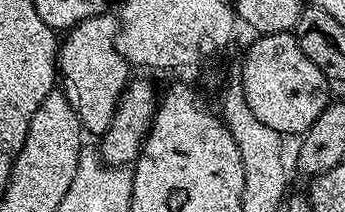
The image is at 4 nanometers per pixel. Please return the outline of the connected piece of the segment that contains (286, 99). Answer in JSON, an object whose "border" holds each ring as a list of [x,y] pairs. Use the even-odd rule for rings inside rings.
{"border":[[[294,33],[261,34],[254,40],[243,58],[245,100],[254,115],[280,135],[303,135],[327,106],[329,79],[301,52]]]}

